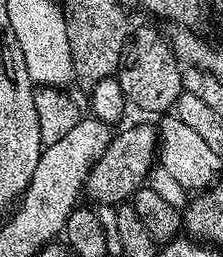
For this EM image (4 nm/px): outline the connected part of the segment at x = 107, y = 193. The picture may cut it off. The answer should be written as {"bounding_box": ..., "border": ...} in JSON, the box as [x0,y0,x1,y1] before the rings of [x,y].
{"bounding_box":[84,124,159,206],"border":[[[133,124],[130,128],[124,128],[120,129],[121,133],[118,131],[114,135],[107,150],[85,179],[84,195],[101,204],[120,206],[126,203],[148,181],[159,156],[159,132],[154,125],[152,128],[149,124]]]}

